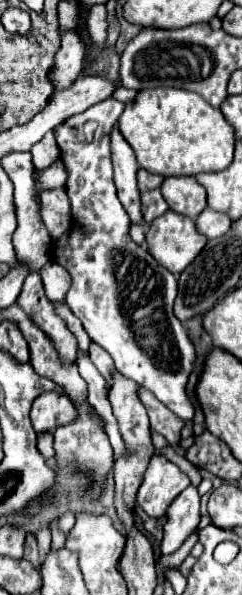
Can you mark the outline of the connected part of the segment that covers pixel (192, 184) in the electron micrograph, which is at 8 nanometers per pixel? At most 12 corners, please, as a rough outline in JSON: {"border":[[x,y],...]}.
{"border":[[193,176],[165,178],[161,192],[173,212],[197,218],[207,206]]}

